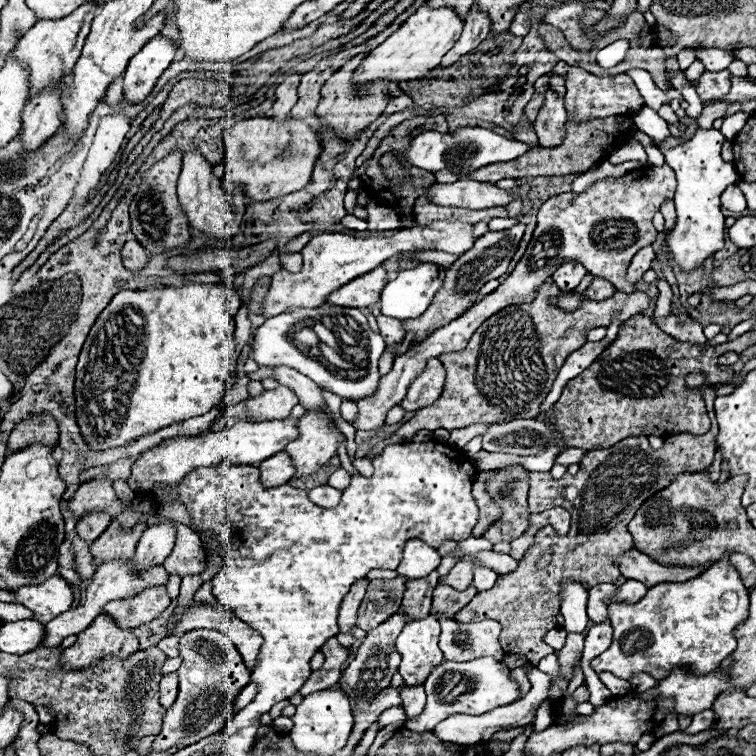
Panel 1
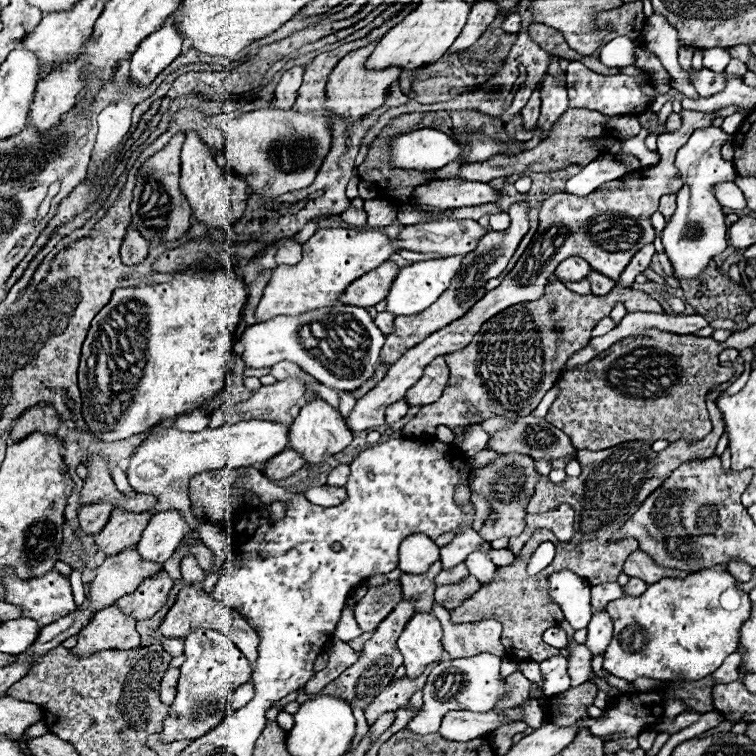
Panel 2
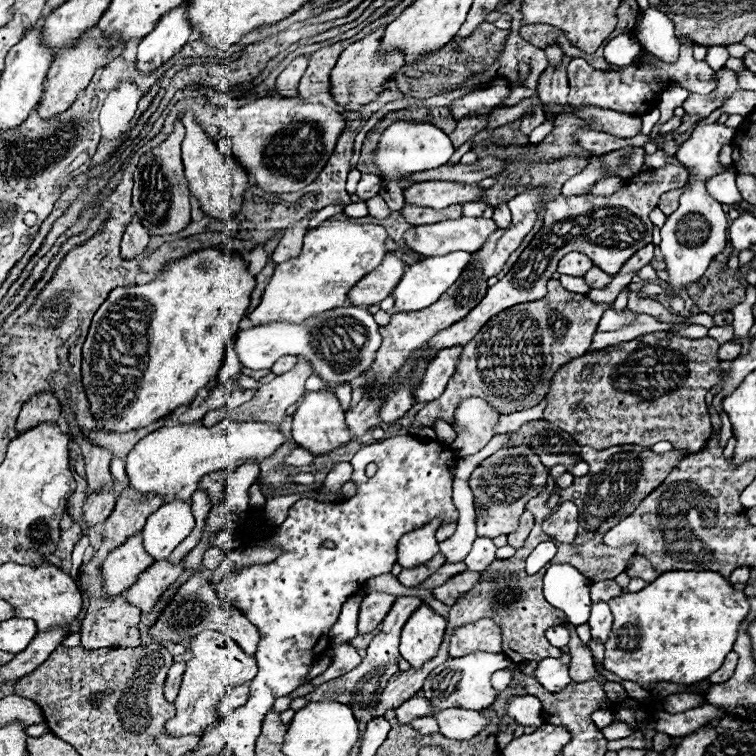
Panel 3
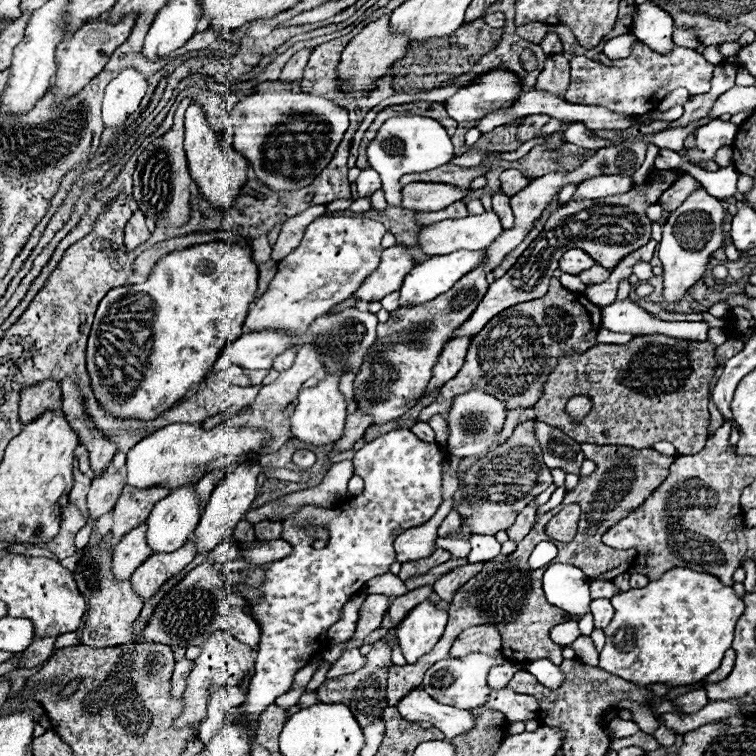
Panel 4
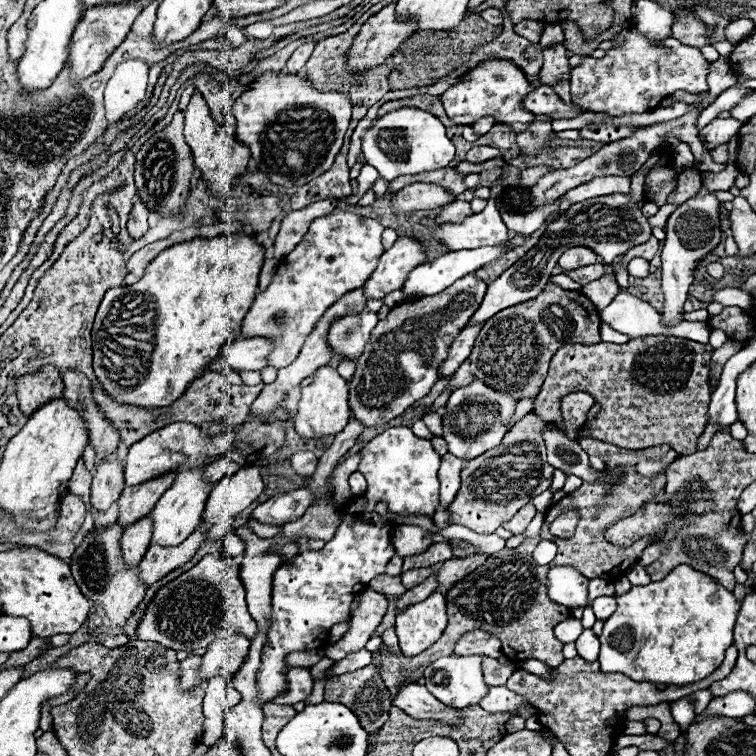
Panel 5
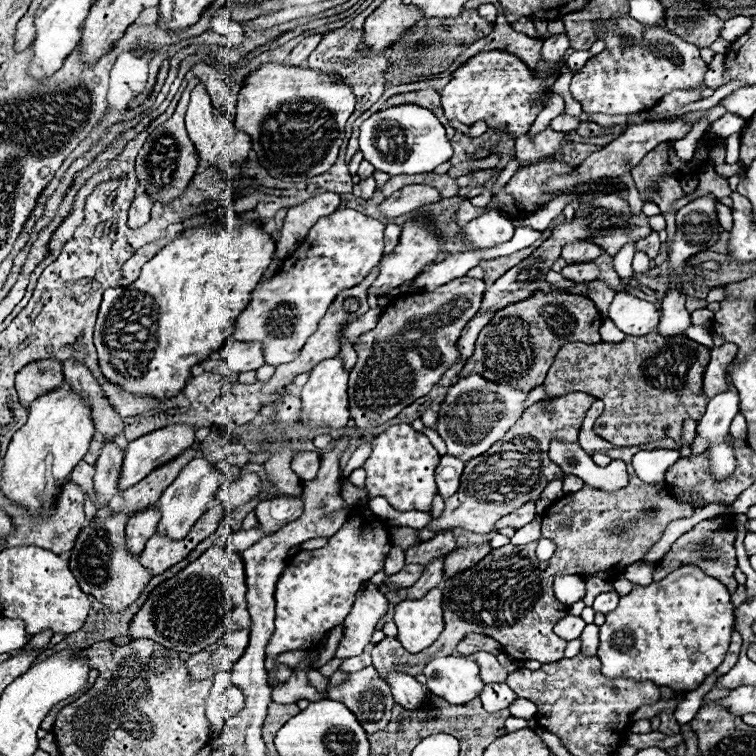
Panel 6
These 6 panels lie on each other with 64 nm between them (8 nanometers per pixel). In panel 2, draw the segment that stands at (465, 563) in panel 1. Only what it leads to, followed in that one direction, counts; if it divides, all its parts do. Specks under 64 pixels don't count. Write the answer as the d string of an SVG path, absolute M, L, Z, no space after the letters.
M462 562L454 568L450 568L450 570L442 570L434 582L436 584L458 584L458 582L466 580L468 576L470 576L470 572L468 572L467 566Z

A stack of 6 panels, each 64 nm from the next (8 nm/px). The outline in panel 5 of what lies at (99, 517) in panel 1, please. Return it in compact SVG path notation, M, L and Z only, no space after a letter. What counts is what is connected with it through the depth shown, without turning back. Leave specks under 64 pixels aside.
M116 458L104 460L98 464L98 470L94 474L92 482L92 498L90 506L94 512L104 512L112 506L112 502L118 500L124 488L124 472L122 472L122 462Z

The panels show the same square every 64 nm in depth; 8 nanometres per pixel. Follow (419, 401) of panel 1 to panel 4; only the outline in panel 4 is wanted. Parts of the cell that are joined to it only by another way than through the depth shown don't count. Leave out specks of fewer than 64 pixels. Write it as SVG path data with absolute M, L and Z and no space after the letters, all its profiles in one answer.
M456 338L442 348L438 364L432 368L432 378L426 386L424 396L430 396L432 392L440 390L446 384L446 380L450 380L450 376L456 376L458 368L462 368L462 360L466 358L466 344L470 344L470 340L472 338Z

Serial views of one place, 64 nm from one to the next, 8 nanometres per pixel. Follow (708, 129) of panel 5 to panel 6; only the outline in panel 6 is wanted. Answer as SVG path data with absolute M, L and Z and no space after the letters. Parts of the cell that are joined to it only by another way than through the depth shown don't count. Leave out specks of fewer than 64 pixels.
M728 112L726 116L722 116L720 120L716 120L716 122L710 124L710 132L712 132L716 138L726 140L730 134L742 132L744 124L746 124L746 120L742 120L742 118L738 118L738 116L734 116L734 114Z

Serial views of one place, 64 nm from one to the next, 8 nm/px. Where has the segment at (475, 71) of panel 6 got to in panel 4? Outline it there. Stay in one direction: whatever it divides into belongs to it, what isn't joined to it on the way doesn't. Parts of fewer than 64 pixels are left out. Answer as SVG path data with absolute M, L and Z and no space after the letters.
M488 72L474 80L472 86L460 88L450 100L446 100L446 110L456 122L480 120L486 114L510 108L518 98L520 84L510 72Z

